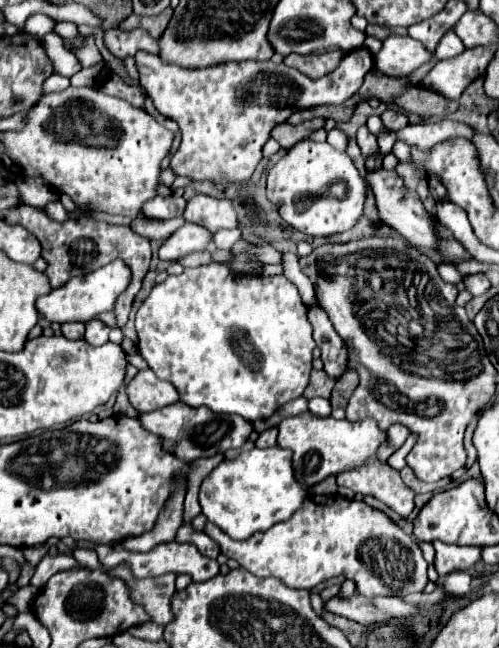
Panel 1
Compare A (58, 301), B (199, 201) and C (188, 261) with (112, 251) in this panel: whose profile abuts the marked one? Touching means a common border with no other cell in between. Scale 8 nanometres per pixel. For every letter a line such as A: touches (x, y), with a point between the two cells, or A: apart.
A: touches (101, 267)
B: apart
C: apart

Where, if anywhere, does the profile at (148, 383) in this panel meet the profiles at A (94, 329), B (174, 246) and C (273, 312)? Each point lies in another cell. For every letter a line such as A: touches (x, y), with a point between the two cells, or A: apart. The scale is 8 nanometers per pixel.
A: apart
B: apart
C: touches (167, 382)

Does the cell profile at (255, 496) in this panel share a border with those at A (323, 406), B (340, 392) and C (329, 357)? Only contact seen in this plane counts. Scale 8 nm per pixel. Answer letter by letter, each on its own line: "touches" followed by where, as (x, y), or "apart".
A: apart
B: apart
C: apart

